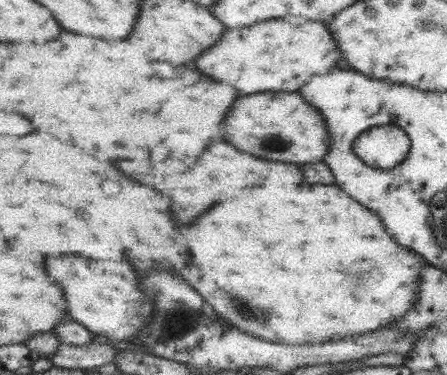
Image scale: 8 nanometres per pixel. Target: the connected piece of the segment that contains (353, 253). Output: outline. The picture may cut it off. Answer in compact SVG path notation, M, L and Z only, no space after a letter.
M310 184L302 189L260 189L260 187L240 189L234 197L212 205L204 213L204 217L198 217L192 225L186 225L186 231L188 231L188 241L184 241L182 251L178 253L176 265L172 269L180 273L188 281L188 285L198 289L196 293L200 293L200 297L204 297L204 301L212 305L216 315L225 320L226 325L234 325L242 333L248 333L255 338L272 343L284 343L284 345L324 343L337 336L354 336L386 328L388 323L400 319L408 309L414 307L418 297L420 273L422 269L431 266L418 253L412 253L412 250L396 244L392 236L384 230L384 224L378 214L365 209L334 184Z

